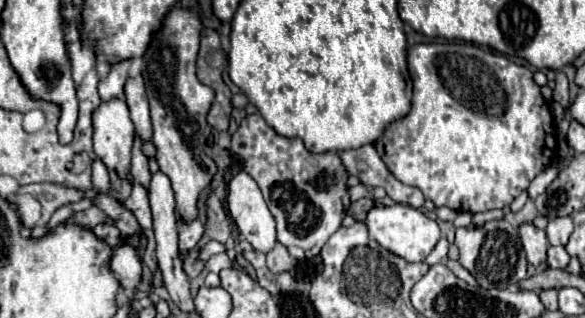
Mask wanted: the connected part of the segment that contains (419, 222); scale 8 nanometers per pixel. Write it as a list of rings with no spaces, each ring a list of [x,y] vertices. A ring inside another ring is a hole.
[[[395,203],[389,207],[373,207],[367,213],[365,223],[369,227],[371,239],[375,239],[387,251],[403,257],[405,261],[423,261],[441,239],[441,231],[439,231],[437,221],[427,217],[423,211],[409,207],[409,205]]]

